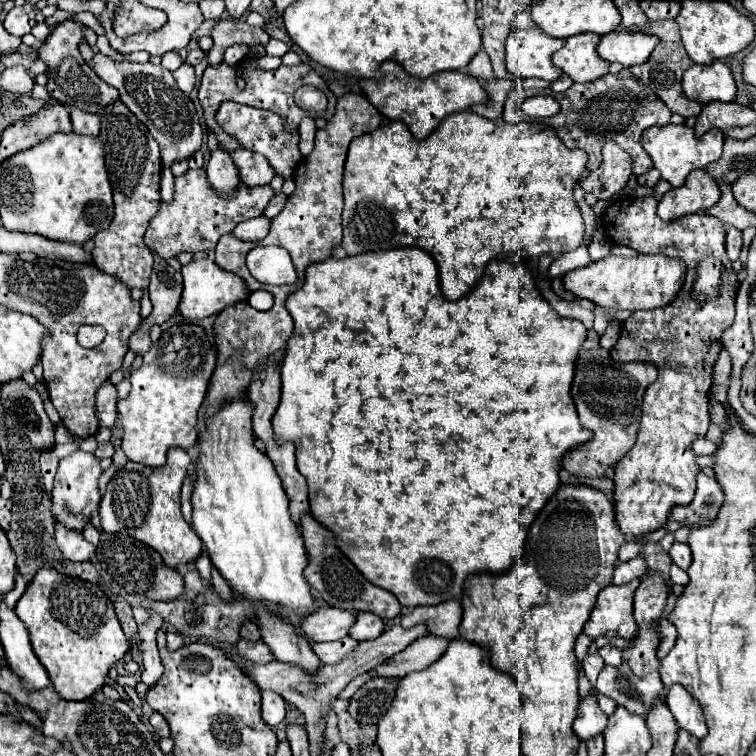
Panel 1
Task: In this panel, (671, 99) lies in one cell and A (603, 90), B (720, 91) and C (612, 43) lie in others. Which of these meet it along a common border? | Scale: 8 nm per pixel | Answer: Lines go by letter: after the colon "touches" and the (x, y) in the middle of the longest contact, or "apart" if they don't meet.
A: touches (651, 90)
B: touches (684, 91)
C: touches (653, 50)

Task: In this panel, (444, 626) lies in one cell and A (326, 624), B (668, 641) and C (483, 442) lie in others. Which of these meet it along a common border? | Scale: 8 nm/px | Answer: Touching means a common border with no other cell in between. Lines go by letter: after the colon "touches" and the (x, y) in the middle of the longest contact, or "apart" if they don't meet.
A: apart
B: apart
C: touches (438, 603)

